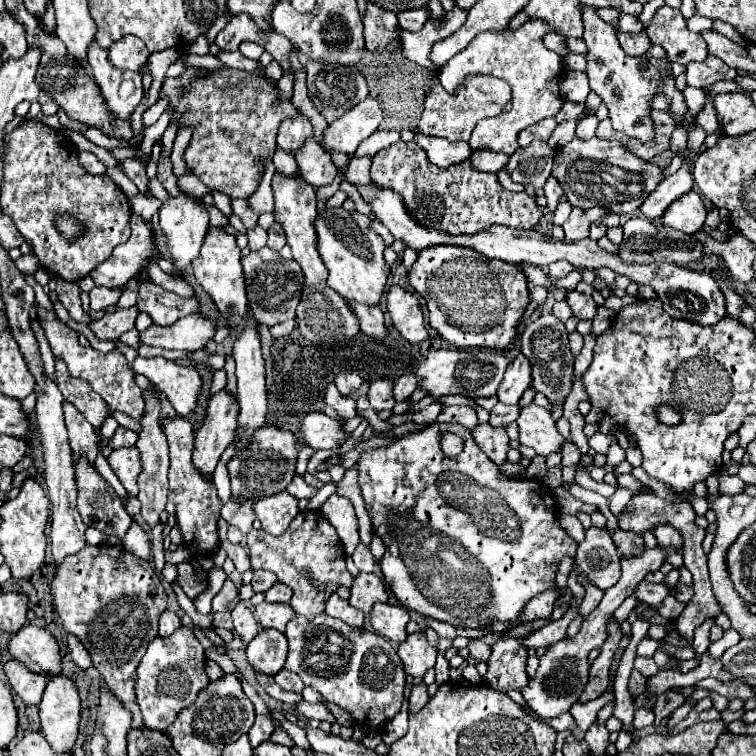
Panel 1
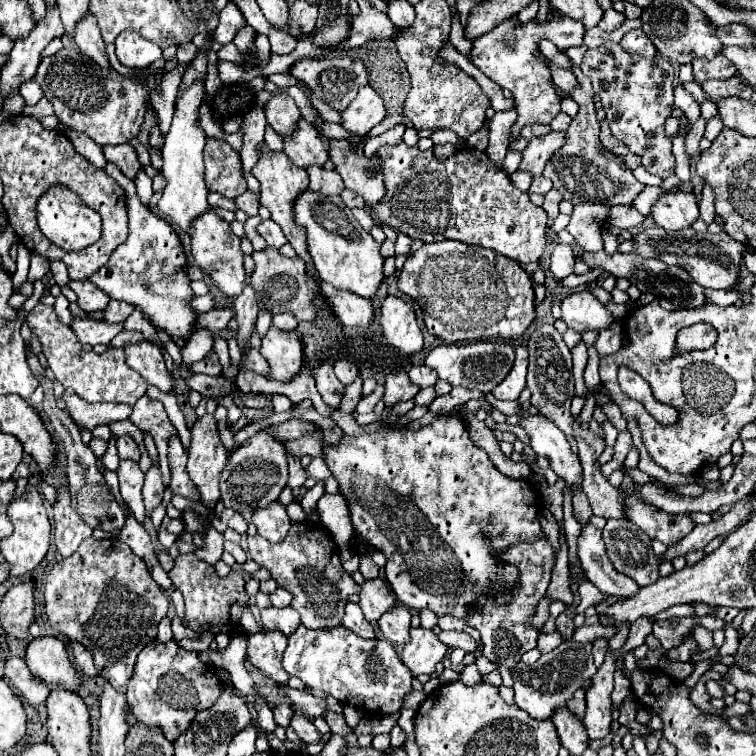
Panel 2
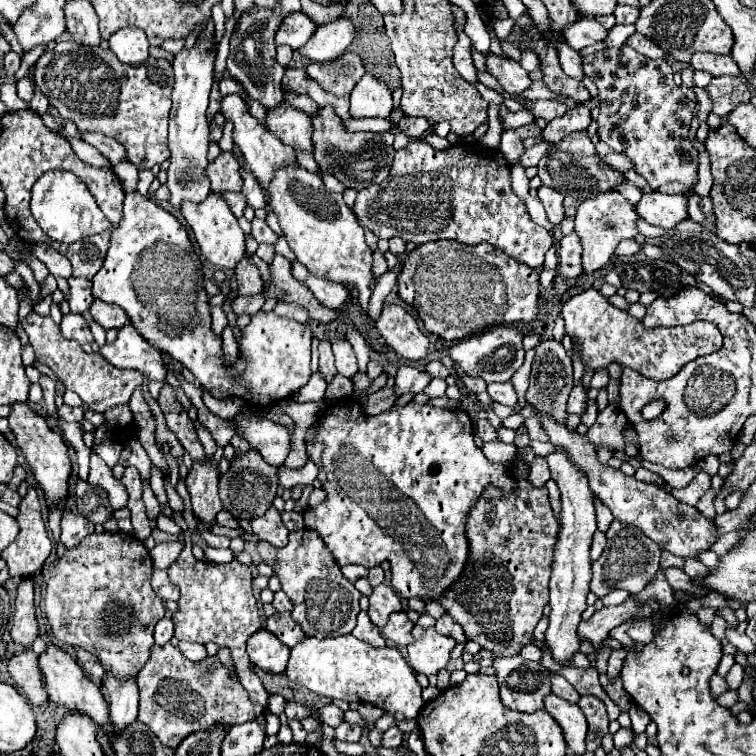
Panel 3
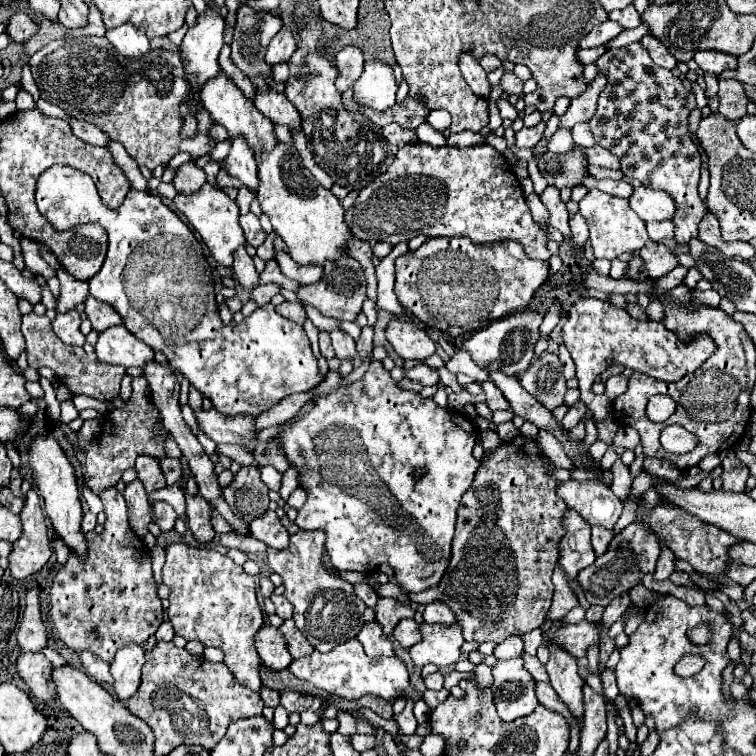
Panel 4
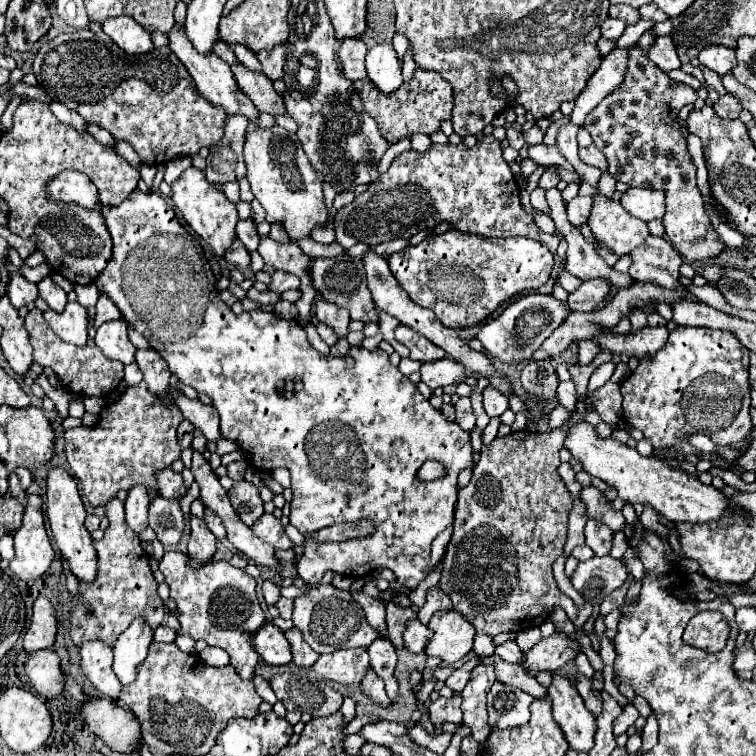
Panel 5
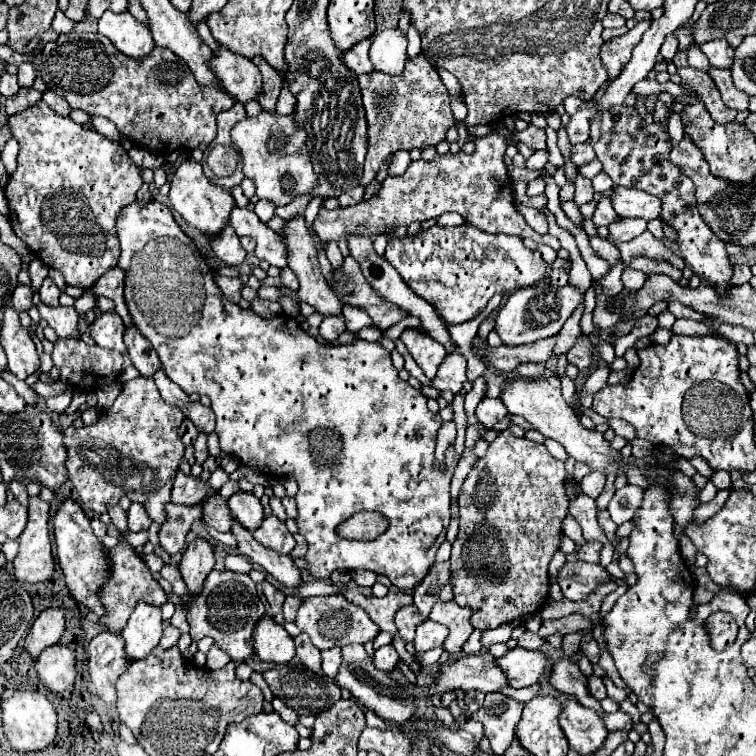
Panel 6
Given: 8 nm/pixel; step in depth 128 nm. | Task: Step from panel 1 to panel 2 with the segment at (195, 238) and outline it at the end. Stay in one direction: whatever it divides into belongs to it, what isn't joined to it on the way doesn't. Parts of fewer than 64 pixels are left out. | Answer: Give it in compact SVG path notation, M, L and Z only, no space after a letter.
M196 80L190 88L186 88L176 98L174 120L172 120L172 126L170 126L166 138L164 138L166 142L164 142L164 150L162 150L162 156L164 156L162 174L166 178L166 188L164 188L164 194L158 202L158 210L166 220L170 220L172 224L180 226L186 232L188 232L192 220L210 208L206 202L208 188L204 182L204 162L202 162L206 134L204 134L202 126L198 124L198 108L204 100L204 94L206 94L204 82Z

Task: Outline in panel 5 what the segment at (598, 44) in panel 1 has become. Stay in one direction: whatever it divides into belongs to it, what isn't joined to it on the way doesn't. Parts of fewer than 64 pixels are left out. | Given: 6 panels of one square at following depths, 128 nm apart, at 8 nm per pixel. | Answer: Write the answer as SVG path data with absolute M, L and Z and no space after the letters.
M636 46L632 48L628 72L624 76L622 88L614 90L608 94L588 116L584 122L584 128L590 132L594 144L604 152L608 160L608 174L616 182L624 182L628 186L638 186L638 188L650 188L650 190L664 190L666 194L666 214L662 218L666 236L674 244L674 248L684 256L688 262L698 262L704 264L712 258L716 258L726 246L722 238L716 234L714 226L710 224L710 218L704 208L702 194L696 186L696 166L686 150L686 140L680 136L680 124L678 124L678 110L684 104L696 102L696 90L690 86L678 86L670 88L670 78L646 56L640 56L636 52Z

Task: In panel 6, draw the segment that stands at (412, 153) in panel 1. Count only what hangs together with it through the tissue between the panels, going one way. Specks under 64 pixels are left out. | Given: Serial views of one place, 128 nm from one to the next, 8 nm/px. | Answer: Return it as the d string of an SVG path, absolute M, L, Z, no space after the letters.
M486 134L476 138L474 154L446 154L436 156L434 162L412 162L402 176L388 176L382 182L382 190L370 200L362 200L356 206L336 208L336 210L320 210L318 218L312 224L312 232L328 242L342 240L348 232L360 232L364 236L384 234L388 228L398 230L400 226L408 226L412 222L424 222L430 218L438 218L444 212L458 212L466 218L468 224L490 232L490 234L512 234L520 238L530 238L536 244L548 244L552 250L560 250L560 242L548 234L536 234L520 212L514 206L512 198L512 182L506 174L504 150L506 140L498 134Z

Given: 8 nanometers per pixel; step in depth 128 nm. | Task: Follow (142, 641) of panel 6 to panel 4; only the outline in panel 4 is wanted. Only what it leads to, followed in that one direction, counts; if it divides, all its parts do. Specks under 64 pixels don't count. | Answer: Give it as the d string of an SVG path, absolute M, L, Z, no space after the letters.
M128 644L116 652L110 664L110 674L114 676L114 692L120 700L132 698L132 694L136 694L142 666L144 666L142 646Z

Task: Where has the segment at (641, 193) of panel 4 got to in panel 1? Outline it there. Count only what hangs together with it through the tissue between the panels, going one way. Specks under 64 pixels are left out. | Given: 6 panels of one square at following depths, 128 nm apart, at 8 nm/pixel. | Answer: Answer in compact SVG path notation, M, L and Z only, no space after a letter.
M688 192L674 200L662 214L662 224L686 234L696 234L706 220L706 206L698 192Z

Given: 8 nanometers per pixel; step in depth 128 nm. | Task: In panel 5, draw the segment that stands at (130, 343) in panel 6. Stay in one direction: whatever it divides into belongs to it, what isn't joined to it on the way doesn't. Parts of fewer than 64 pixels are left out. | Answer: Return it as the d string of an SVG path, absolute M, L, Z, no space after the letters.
M136 350L136 364L140 366L148 388L166 402L172 402L172 398L168 396L170 372L164 358L156 350Z

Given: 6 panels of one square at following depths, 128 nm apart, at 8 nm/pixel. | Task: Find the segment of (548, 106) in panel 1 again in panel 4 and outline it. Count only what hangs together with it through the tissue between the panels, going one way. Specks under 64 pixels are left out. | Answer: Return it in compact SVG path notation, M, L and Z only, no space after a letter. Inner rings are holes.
M606 20L604 24L600 26L594 26L590 36L586 36L584 40L580 40L580 46L582 48L590 48L590 46L602 46L606 42L610 42L612 38L616 38L624 28L612 20ZM504 72L504 76L502 76L502 88L506 90L506 94L520 96L522 94L522 84L524 82L514 72Z

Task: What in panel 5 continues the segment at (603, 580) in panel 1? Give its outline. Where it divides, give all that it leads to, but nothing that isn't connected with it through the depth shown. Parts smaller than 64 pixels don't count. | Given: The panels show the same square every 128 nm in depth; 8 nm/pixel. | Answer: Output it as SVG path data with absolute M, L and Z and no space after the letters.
M590 518L588 524L586 524L584 534L586 534L586 544L594 550L596 556L602 557L610 554L614 532L606 524L602 524L600 520Z

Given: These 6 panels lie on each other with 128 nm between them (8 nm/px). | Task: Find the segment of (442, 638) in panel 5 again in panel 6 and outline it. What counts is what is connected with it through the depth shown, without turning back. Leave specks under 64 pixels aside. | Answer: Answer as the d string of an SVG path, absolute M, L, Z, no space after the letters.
M438 600L430 612L430 620L444 624L450 634L444 642L444 650L450 654L460 654L462 644L468 640L468 636L474 632L472 624L470 624L470 616L472 610L470 608L462 608L458 606L454 600L450 602L442 602Z

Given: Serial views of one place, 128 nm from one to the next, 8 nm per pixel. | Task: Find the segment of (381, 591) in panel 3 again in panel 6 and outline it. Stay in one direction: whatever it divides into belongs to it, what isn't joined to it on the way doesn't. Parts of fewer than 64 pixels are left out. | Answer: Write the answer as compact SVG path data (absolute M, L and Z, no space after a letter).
M414 604L410 606L404 606L396 612L396 626L398 626L398 634L402 636L404 642L412 642L414 640L414 632L416 632L416 626L422 624L426 618L420 616L418 608Z

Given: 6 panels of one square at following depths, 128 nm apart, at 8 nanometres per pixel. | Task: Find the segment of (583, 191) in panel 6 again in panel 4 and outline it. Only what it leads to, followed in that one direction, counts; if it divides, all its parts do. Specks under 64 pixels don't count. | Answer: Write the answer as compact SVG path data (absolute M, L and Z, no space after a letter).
M580 212L570 218L570 230L572 230L572 244L576 244L576 250L580 252L580 246L586 244L588 240L588 224L580 216Z

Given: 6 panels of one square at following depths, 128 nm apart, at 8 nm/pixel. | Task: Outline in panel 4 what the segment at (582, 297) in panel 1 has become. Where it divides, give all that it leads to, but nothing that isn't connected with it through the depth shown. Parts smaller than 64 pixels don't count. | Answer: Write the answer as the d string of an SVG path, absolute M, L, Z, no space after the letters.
M584 298L570 310L568 322L562 328L562 336L576 364L580 398L588 408L592 408L596 420L612 416L611 402L606 394L598 395L592 391L596 376L608 370L606 360L614 358L616 364L624 368L648 374L656 380L676 382L694 372L712 354L712 340L708 340L708 336L700 336L700 340L692 340L692 344L680 344L680 340L676 340L676 334L670 332L662 322L634 320L626 310L620 310L596 298Z

